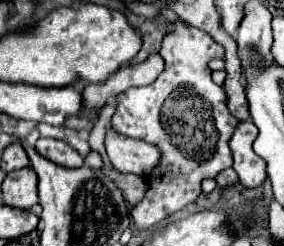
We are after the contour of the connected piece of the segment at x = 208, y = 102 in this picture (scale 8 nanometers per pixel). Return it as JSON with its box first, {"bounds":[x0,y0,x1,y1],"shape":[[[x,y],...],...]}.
{"bounds":[112,18,240,230],"shape":[[[178,18],[172,24],[172,30],[166,32],[160,54],[166,58],[166,70],[148,86],[128,88],[126,92],[120,92],[116,96],[118,108],[116,114],[112,116],[112,126],[116,128],[116,132],[130,138],[146,140],[162,150],[162,160],[148,178],[148,192],[144,200],[132,208],[136,230],[158,228],[160,222],[164,222],[170,214],[182,210],[186,204],[196,200],[196,196],[200,194],[200,182],[204,178],[214,178],[220,170],[232,166],[232,152],[228,142],[232,138],[232,132],[240,124],[240,120],[236,120],[226,106],[228,96],[224,88],[212,82],[212,70],[208,68],[208,60],[224,58],[224,48],[208,32],[194,28]]]}

